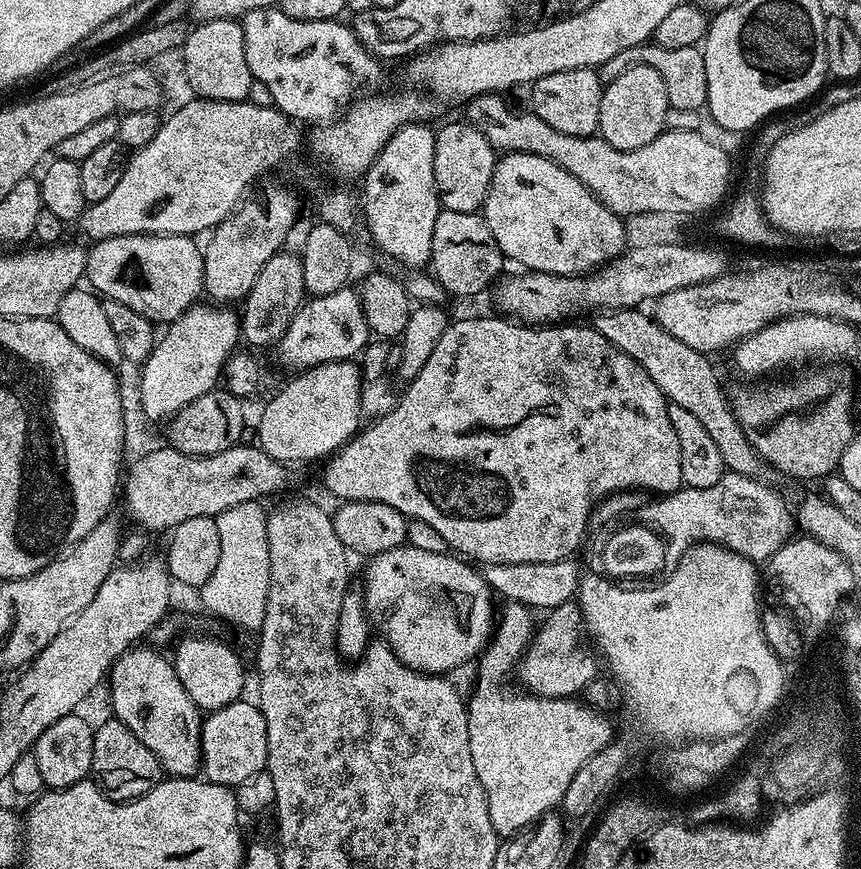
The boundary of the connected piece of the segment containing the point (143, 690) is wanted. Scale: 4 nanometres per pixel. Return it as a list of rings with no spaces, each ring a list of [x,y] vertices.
[[[133,646],[110,669],[112,708],[115,719],[127,728],[158,758],[161,769],[172,778],[192,778],[201,771],[201,709],[186,694],[176,673],[175,663],[152,648]]]

